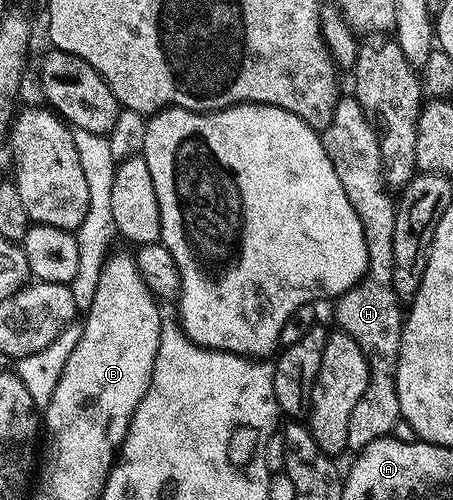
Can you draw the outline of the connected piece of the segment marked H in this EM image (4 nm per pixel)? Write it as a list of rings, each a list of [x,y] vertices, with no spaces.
[[[340,95],[329,126],[322,129],[321,139],[325,154],[329,154],[329,162],[333,162],[333,170],[337,170],[337,178],[341,178],[341,186],[345,186],[345,198],[349,198],[353,210],[357,210],[357,218],[361,218],[367,247],[367,272],[363,279],[334,301],[338,331],[349,334],[349,338],[361,346],[369,366],[369,386],[365,386],[361,402],[353,406],[353,414],[349,417],[347,447],[358,454],[377,438],[392,435],[396,431],[395,423],[398,425],[401,420],[397,402],[397,362],[405,312],[402,307],[399,309],[401,299],[393,286],[393,228],[397,200],[394,195],[391,197],[392,189],[383,172],[378,131],[354,95]]]

